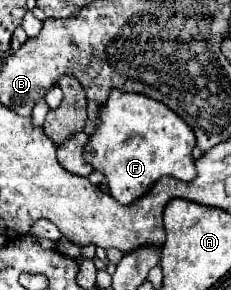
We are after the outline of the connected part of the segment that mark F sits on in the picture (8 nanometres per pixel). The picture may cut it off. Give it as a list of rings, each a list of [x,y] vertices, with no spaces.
[[[113,88],[107,102],[99,106],[95,132],[87,138],[83,160],[103,174],[103,184],[107,184],[109,194],[119,204],[129,204],[143,196],[161,176],[173,176],[183,182],[193,180],[193,146],[195,136],[191,128],[165,104]]]

